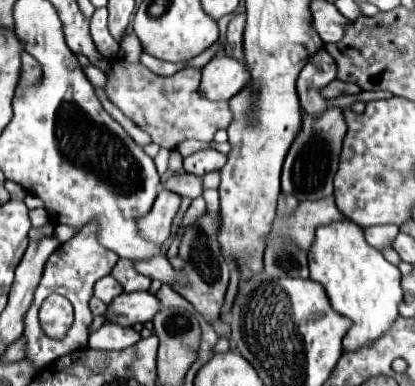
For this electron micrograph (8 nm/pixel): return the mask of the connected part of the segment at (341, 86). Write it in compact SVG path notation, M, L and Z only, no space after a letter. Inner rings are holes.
M331 81L323 91L321 91L327 99L335 99L335 97L341 97L341 95L359 95L361 93L361 87L353 85L353 83L345 83L345 81Z

